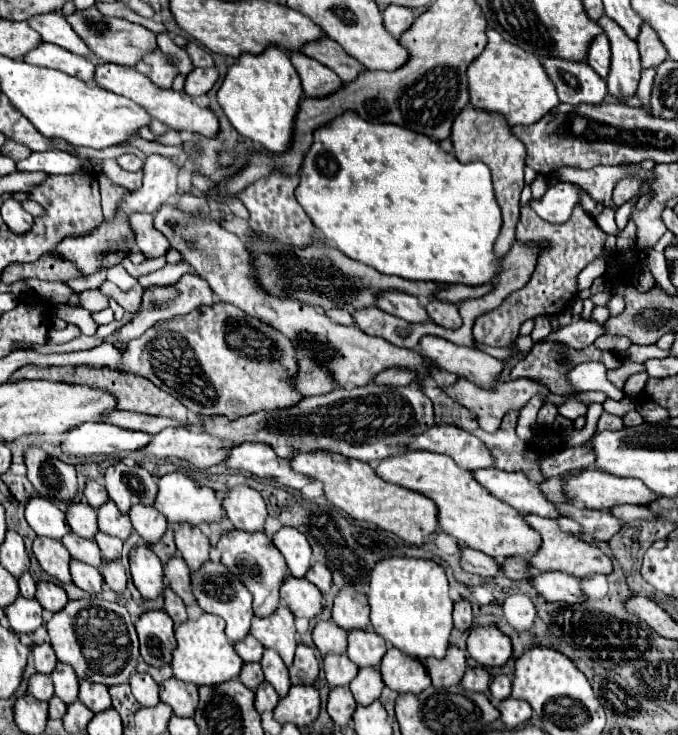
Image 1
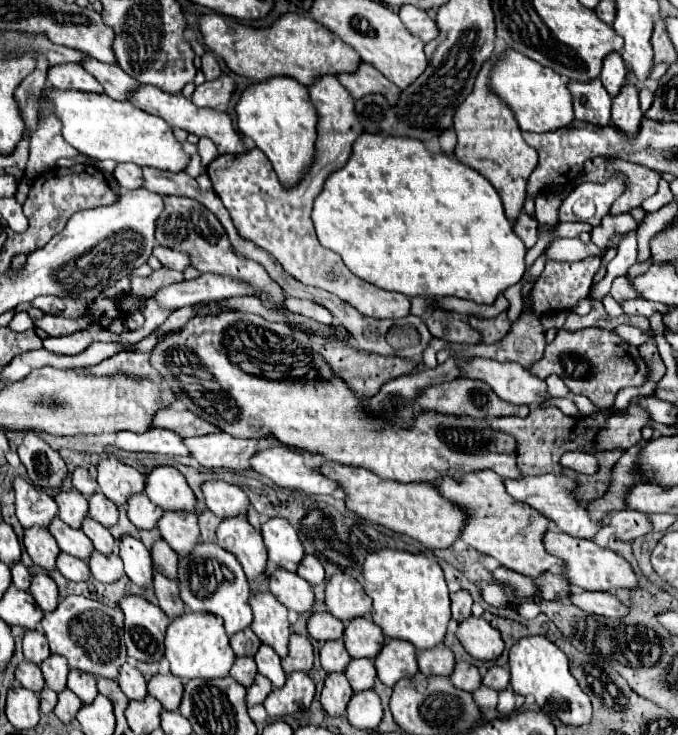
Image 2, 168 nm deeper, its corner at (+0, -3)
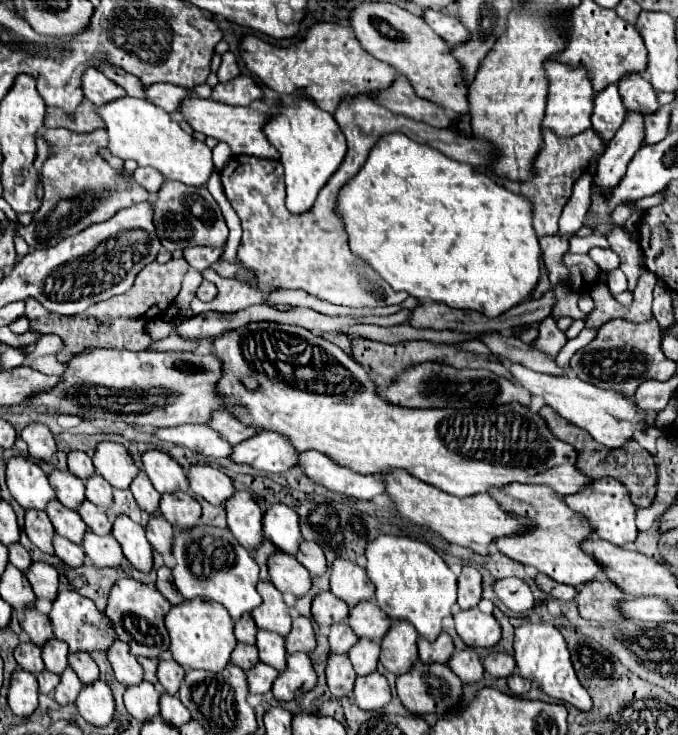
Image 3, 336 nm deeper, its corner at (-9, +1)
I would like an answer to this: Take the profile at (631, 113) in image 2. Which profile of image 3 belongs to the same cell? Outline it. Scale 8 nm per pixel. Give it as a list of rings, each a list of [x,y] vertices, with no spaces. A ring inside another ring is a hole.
[[[628,111],[624,125],[616,131],[606,151],[598,159],[598,173],[594,183],[602,191],[610,191],[616,183],[620,183],[626,165],[630,163],[632,155],[642,147],[642,143],[644,143],[644,115],[640,115],[638,111]]]

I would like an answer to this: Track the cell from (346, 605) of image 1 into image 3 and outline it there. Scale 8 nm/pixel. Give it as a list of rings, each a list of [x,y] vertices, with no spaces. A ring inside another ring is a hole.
[[[336,559],[336,563],[332,563],[330,591],[348,603],[348,607],[356,607],[360,601],[370,601],[376,593],[366,571],[346,559]]]

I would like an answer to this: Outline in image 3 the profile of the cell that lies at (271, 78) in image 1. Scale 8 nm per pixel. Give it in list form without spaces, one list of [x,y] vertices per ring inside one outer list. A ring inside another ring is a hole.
[[[292,95],[294,105],[278,103],[276,113],[264,125],[264,135],[278,149],[280,163],[284,165],[286,179],[286,207],[292,213],[308,211],[316,201],[320,187],[336,171],[346,155],[346,139],[340,131],[334,115],[320,109],[308,95]]]

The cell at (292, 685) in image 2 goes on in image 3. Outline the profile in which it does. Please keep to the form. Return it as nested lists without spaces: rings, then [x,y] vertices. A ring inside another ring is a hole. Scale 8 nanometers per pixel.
[[[290,655],[288,667],[282,671],[272,687],[272,695],[278,701],[294,701],[296,695],[304,689],[304,693],[316,687],[316,671],[308,659],[308,655]]]

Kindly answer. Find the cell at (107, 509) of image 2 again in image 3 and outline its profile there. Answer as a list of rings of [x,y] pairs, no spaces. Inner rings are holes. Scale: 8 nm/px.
[[[94,473],[90,479],[84,481],[86,483],[86,499],[92,501],[96,507],[100,509],[108,509],[114,505],[114,497],[112,497],[112,487],[110,483],[100,475]]]

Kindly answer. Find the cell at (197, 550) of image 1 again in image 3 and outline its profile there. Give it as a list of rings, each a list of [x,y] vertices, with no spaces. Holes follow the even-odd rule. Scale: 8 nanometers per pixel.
[[[176,491],[176,493],[162,495],[160,513],[168,523],[186,531],[200,525],[202,509],[200,509],[200,503],[190,493]]]

